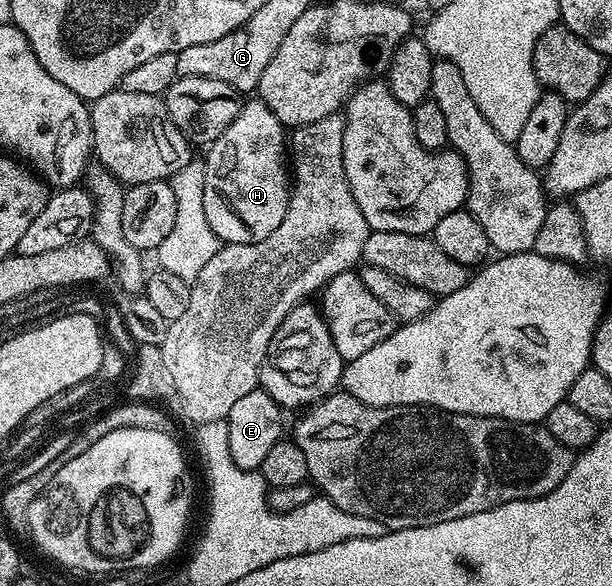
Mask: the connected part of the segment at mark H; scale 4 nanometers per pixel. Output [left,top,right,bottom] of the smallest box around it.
[205,97,289,244]

